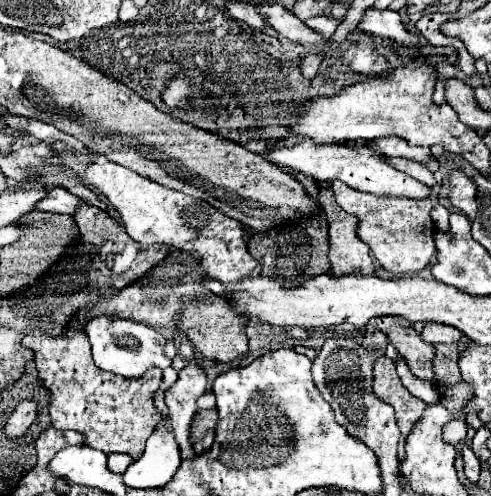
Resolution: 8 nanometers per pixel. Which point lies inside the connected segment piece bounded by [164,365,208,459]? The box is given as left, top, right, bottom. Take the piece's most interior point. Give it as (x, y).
(181, 398)

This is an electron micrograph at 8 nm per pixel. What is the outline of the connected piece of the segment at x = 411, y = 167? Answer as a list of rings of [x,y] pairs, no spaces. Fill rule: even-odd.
[[[388,157],[388,163],[390,163],[390,165],[394,165],[396,169],[400,169],[400,171],[404,171],[406,175],[410,175],[410,177],[414,177],[414,179],[418,179],[418,181],[422,181],[422,183],[430,185],[432,189],[438,189],[438,183],[434,181],[432,171],[428,171],[424,165],[420,165],[420,163],[416,163],[416,161],[402,159],[402,157],[396,157],[396,159]]]

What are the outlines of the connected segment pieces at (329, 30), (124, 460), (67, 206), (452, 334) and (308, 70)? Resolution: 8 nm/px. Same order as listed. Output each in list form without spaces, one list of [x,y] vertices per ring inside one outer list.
[[[310,17],[308,21],[306,21],[306,25],[308,27],[312,27],[312,29],[320,29],[320,33],[324,35],[324,37],[328,37],[328,35],[332,35],[334,31],[336,31],[336,27],[340,25],[344,21],[344,17],[342,19],[336,19],[336,17]]]
[[[110,453],[108,455],[108,469],[114,473],[124,473],[130,463],[132,463],[130,455],[124,455],[124,453]]]
[[[56,187],[36,205],[36,209],[72,215],[72,213],[76,213],[76,205],[84,205],[84,201],[80,197],[76,197],[76,195],[72,195],[68,189]]]
[[[426,323],[424,331],[422,331],[422,339],[432,345],[456,343],[456,341],[460,341],[460,337],[462,337],[462,333],[456,327],[450,327],[444,323]]]
[[[308,55],[304,59],[304,63],[302,63],[302,75],[304,77],[314,77],[316,71],[318,71],[318,67],[320,67],[320,61],[322,61],[320,55]]]

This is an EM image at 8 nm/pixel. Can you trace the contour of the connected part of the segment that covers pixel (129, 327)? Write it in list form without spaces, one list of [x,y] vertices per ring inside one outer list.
[[[96,317],[86,323],[86,335],[90,337],[94,363],[104,371],[112,371],[122,377],[142,377],[152,367],[166,369],[172,363],[164,355],[166,337],[148,325],[140,325],[140,323],[126,321],[126,319]]]

